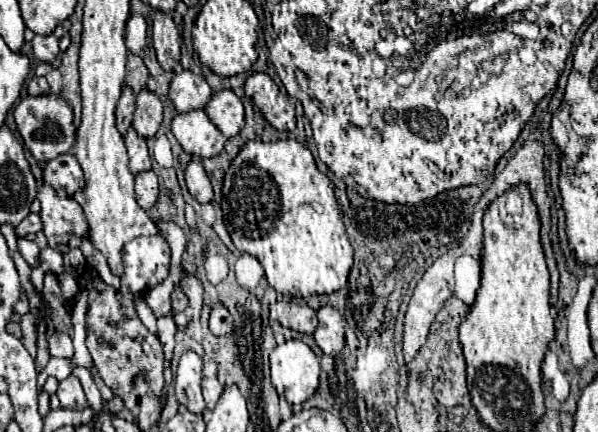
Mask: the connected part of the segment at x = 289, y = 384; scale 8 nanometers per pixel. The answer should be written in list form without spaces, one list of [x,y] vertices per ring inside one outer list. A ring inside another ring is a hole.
[[[287,340],[271,352],[271,382],[291,406],[309,400],[319,386],[319,360],[301,340]]]

